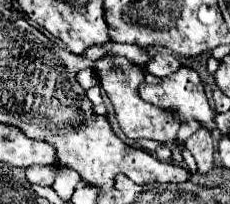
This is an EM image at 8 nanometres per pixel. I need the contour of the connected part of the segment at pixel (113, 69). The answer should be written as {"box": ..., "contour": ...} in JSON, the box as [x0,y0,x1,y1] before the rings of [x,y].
{"box":[94,56,180,142],"contour":[[[108,56],[108,58],[102,58],[102,60],[96,62],[94,72],[98,76],[100,86],[104,88],[104,92],[108,94],[108,98],[114,106],[114,116],[116,116],[122,132],[128,138],[132,138],[132,140],[150,138],[150,140],[156,140],[156,142],[168,142],[168,140],[176,138],[180,122],[174,116],[170,116],[166,110],[144,102],[136,92],[136,88],[144,82],[144,74],[142,74],[140,66],[128,62],[126,58],[110,58]]]}

